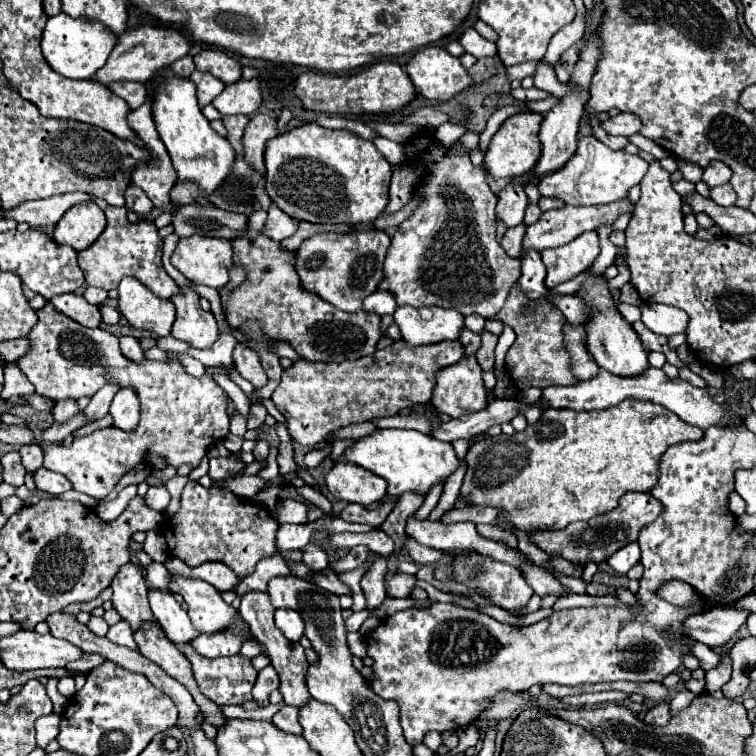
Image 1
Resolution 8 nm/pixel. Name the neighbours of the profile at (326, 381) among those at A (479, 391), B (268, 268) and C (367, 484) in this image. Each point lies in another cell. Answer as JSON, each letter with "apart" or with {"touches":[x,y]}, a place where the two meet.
{"A":{"touches":[436,371]},"B":{"touches":[338,361]},"C":"apart"}

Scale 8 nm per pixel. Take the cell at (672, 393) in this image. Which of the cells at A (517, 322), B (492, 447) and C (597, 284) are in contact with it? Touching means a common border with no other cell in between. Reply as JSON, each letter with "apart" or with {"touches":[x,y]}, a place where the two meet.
{"A":{"touches":[560,385]},"B":{"touches":[626,399]},"C":{"touches":[623,376]}}

